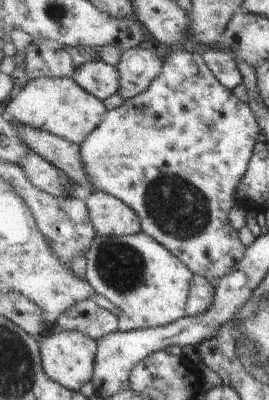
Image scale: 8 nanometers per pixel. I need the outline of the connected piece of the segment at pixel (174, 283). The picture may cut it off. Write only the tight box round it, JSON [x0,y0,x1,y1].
[86,231,195,332]

